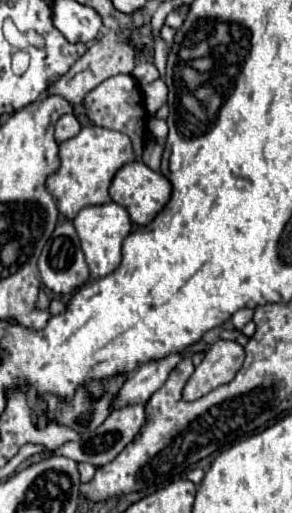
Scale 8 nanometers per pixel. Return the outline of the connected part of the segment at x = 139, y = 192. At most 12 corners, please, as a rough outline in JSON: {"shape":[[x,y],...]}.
{"shape":[[144,162],[118,170],[112,200],[148,226],[166,206],[172,184]]}

